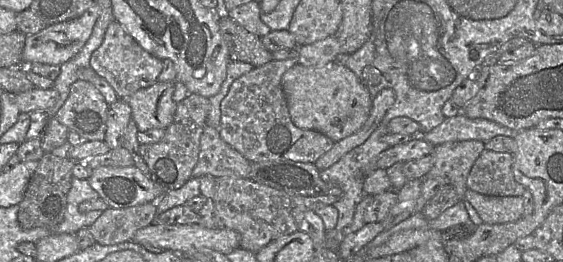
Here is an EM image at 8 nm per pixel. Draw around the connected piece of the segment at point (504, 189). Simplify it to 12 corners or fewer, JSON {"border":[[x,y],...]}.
{"border":[[484,150],[467,188],[489,196],[523,196],[513,154]]}

